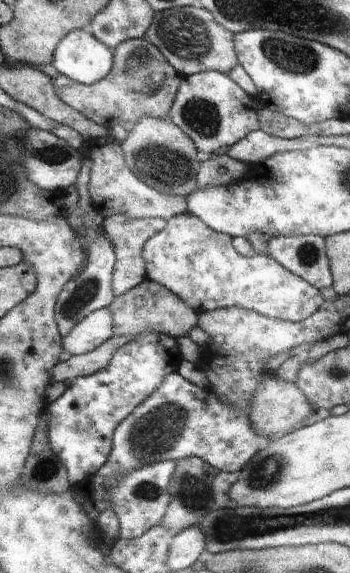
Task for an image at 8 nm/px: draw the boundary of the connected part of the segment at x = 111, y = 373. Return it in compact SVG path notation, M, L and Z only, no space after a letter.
M155 332L142 334L116 349L110 364L105 369L73 380L64 394L50 405L49 443L56 457L65 464L71 485L84 482L87 478L94 476L98 469L105 466L111 453L113 434L118 425L125 421L142 401L150 397L170 373L179 371L182 360L176 338L169 334Z

